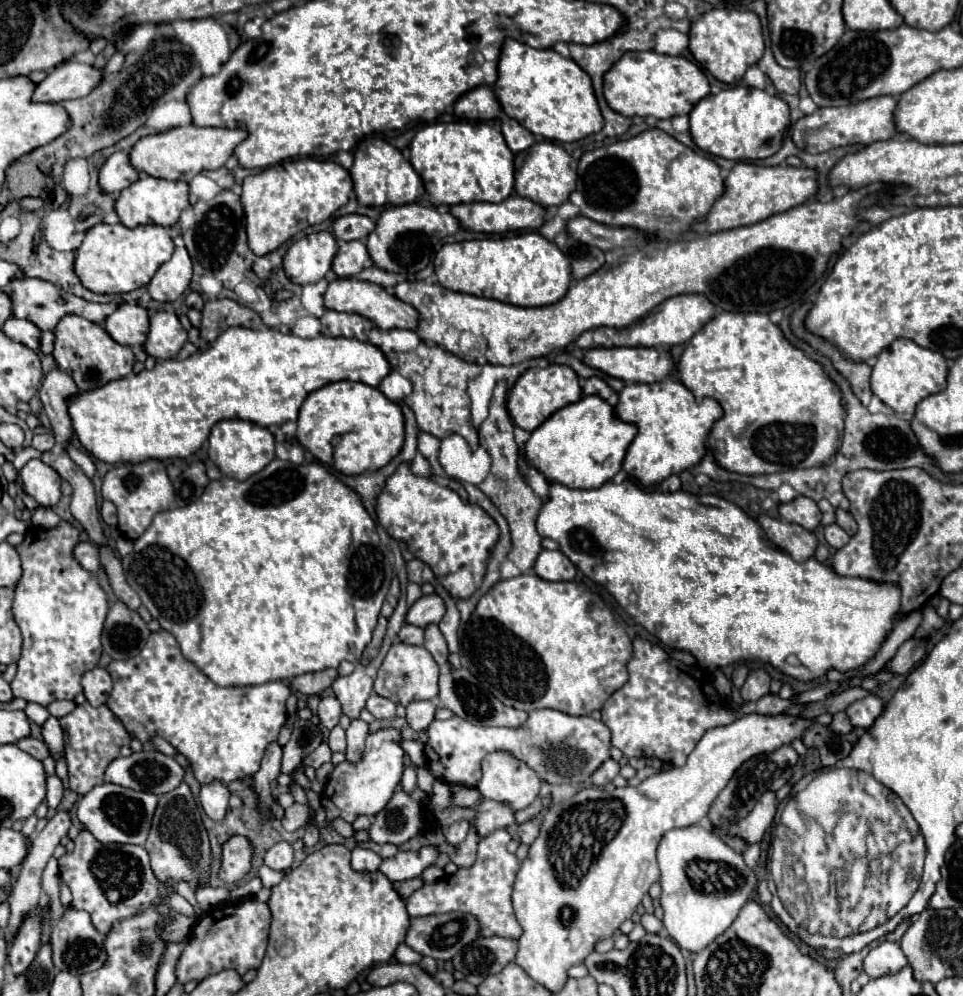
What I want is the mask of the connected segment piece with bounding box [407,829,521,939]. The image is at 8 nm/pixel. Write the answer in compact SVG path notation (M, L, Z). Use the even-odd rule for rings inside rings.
M498 829L495 833L483 837L479 841L477 859L471 867L459 867L453 875L445 875L443 879L437 879L433 883L423 883L423 887L407 899L409 915L423 917L449 911L473 913L481 923L481 935L517 939L521 935L521 927L511 907L511 891L515 875L519 871L519 861L513 853L507 851L507 843L511 840L512 837L506 829Z

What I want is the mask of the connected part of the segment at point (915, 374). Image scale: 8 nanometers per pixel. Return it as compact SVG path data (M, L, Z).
M895 339L889 347L885 347L871 373L871 391L889 407L899 413L913 415L919 401L925 397L943 391L947 385L947 361L941 353L925 349L911 339Z

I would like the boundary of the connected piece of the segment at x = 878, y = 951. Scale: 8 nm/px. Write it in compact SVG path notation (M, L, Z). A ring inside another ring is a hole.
M891 941L879 943L875 949L869 951L869 955L863 961L865 973L869 977L883 977L889 973L897 973L905 965L907 965L905 953L901 951L899 943L891 943Z

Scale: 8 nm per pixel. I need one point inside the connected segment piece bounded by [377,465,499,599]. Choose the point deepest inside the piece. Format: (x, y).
(453, 538)

